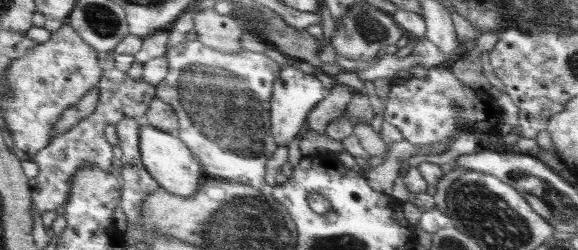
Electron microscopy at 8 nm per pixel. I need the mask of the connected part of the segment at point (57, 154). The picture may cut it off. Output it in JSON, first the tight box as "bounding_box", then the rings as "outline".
{"bounding_box":[31,67,155,214],"outline":[[[117,67],[104,70],[98,82],[98,103],[91,116],[83,118],[69,132],[52,139],[43,151],[35,156],[39,174],[31,179],[31,191],[34,194],[35,209],[39,214],[48,210],[56,210],[69,202],[71,196],[71,180],[73,174],[79,168],[93,166],[109,172],[112,170],[113,150],[107,142],[105,129],[109,125],[116,125],[125,118],[137,119],[138,121],[147,113],[150,102],[155,97],[155,87],[151,86],[143,77],[139,80],[129,78],[129,75]]]}

